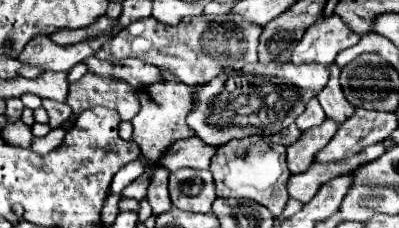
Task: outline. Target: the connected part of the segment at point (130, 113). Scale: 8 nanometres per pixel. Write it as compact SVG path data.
M86 72L78 82L70 84L66 104L78 116L92 106L112 108L120 114L122 120L132 120L138 110L138 92L116 78L100 78L92 72Z

